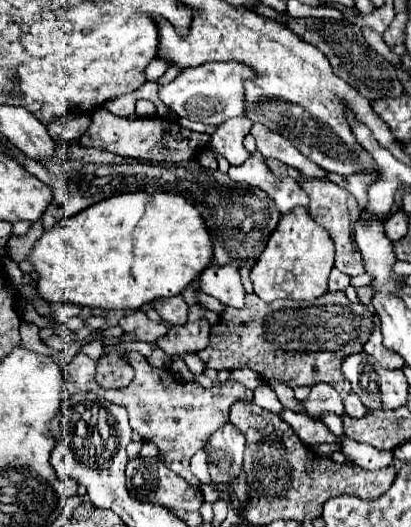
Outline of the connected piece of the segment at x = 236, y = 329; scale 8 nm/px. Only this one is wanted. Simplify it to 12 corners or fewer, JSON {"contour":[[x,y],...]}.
{"contour":[[328,292],[310,304],[246,294],[224,308],[218,372],[250,368],[290,388],[326,382],[346,414],[366,408],[340,366],[376,314]]}

